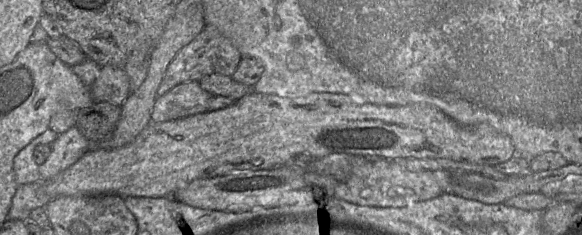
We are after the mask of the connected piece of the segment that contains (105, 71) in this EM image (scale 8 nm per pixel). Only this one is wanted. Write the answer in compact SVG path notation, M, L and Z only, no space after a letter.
M101 67L99 77L90 87L93 102L109 102L121 106L131 93L129 77L124 68Z

